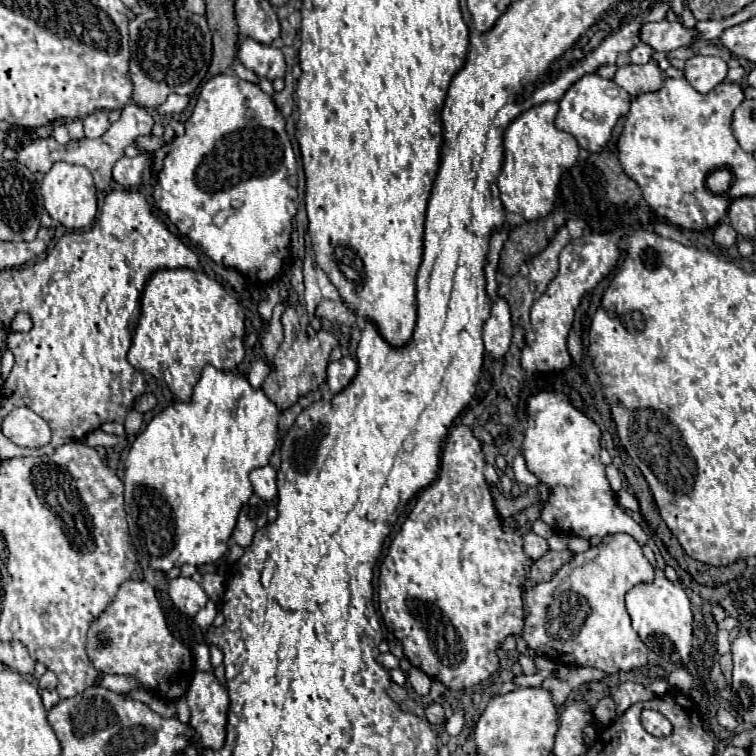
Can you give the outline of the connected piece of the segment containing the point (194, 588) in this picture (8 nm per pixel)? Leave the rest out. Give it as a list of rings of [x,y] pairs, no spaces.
[[[182,575],[168,583],[168,595],[172,603],[190,617],[194,617],[208,601],[204,589],[190,577],[182,577]]]

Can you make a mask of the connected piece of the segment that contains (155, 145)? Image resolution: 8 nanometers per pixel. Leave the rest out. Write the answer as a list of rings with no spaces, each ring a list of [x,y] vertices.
[[[142,135],[142,137],[138,137],[138,139],[134,141],[134,147],[142,149],[142,151],[146,151],[146,153],[154,153],[154,151],[158,151],[162,145],[164,145],[164,139],[162,139],[162,137],[154,137],[154,135]]]

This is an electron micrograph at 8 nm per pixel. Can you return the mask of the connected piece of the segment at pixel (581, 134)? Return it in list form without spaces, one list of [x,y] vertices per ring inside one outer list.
[[[588,73],[578,79],[560,99],[560,111],[556,115],[554,125],[566,133],[570,133],[580,147],[590,153],[598,153],[610,141],[612,129],[620,115],[628,113],[630,109],[630,95],[616,85],[612,79],[602,79],[598,73]]]

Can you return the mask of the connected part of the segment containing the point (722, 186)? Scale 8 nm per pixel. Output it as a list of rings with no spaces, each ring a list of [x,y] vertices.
[[[716,169],[714,173],[710,173],[706,185],[714,193],[726,193],[726,189],[730,187],[730,181],[732,180],[733,175],[730,173],[730,169]]]

